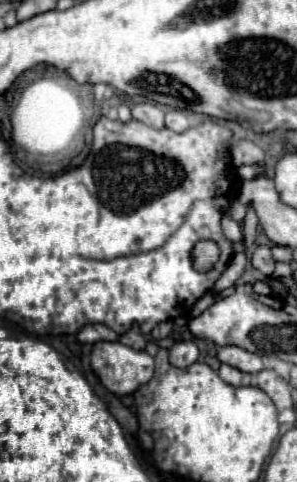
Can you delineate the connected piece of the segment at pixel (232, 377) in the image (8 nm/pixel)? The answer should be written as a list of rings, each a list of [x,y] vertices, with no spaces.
[[[221,365],[219,377],[233,387],[245,387],[245,385],[253,383],[253,377],[249,373],[243,373],[243,371],[239,371],[235,367],[229,367],[229,365]]]

